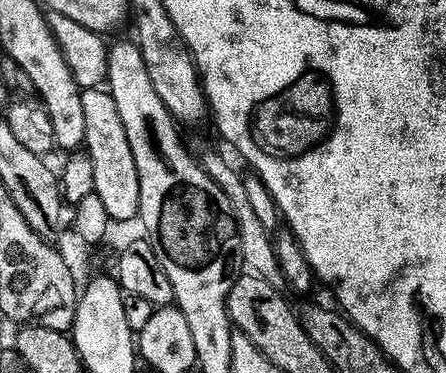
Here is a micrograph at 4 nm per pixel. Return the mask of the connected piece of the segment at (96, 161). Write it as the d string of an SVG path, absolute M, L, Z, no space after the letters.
M108 89L82 90L83 100L83 128L85 129L84 153L91 160L91 172L95 172L93 193L106 208L107 216L114 223L129 222L138 217L141 205L139 204L139 176L135 168L135 156L131 156L131 144L127 144L127 132L123 132L123 120L119 120L119 111L115 108L115 100L111 100Z

